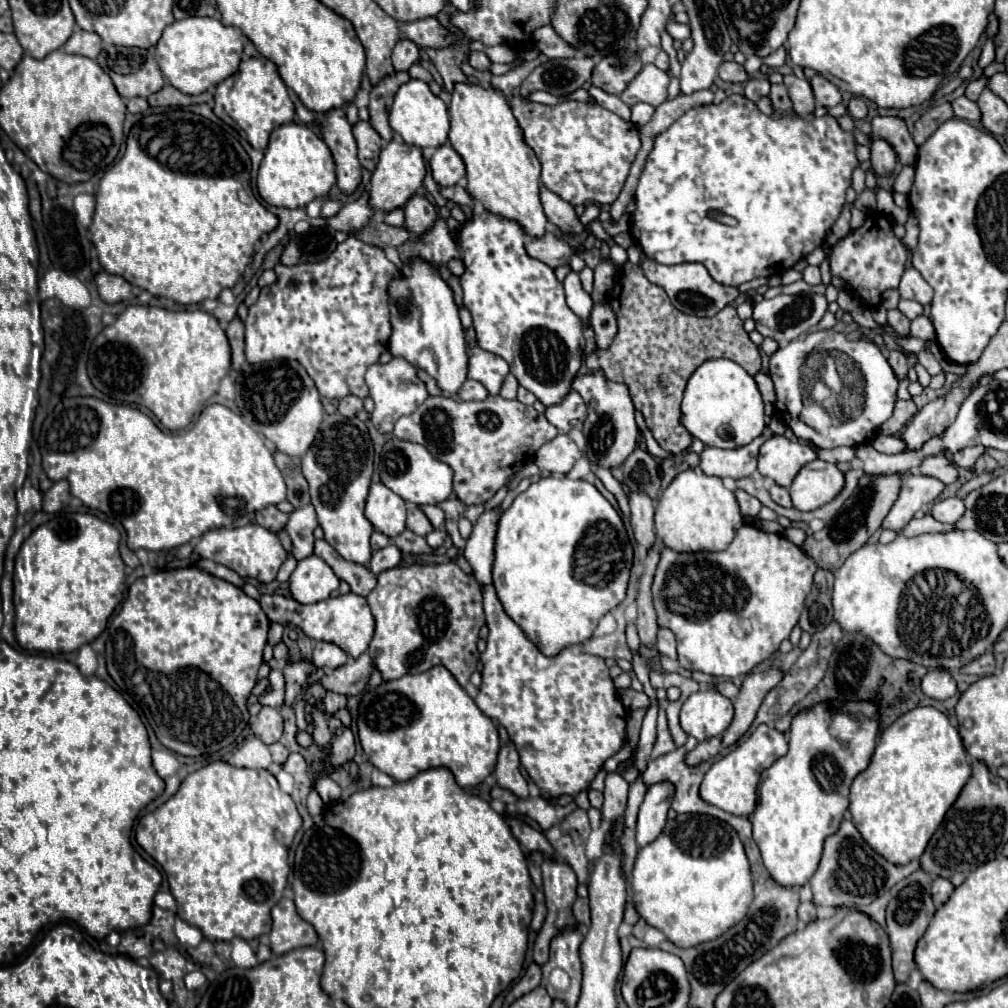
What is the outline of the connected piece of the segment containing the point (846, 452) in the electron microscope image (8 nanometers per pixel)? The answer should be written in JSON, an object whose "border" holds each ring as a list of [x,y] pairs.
{"border":[[[836,447],[834,451],[820,451],[818,457],[822,459],[828,459],[830,463],[836,463],[836,461],[852,461],[856,455],[854,455],[854,447]]]}

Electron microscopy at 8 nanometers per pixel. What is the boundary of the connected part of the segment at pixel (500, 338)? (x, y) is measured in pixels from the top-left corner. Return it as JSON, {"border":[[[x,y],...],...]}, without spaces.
{"border":[[[490,211],[474,213],[458,233],[462,261],[466,267],[466,271],[460,275],[460,285],[464,291],[464,307],[472,315],[478,347],[508,361],[510,373],[518,379],[518,383],[530,393],[534,393],[544,407],[548,407],[560,403],[564,395],[570,393],[570,385],[578,369],[582,367],[586,341],[582,335],[582,321],[566,305],[564,287],[556,279],[554,269],[534,257],[530,259],[524,249],[526,239],[528,235],[524,233],[520,223],[494,215]]]}

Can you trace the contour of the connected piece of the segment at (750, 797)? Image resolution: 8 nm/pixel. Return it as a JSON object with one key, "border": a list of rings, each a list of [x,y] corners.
{"border":[[[760,725],[746,741],[738,743],[726,757],[712,763],[700,785],[700,797],[708,801],[708,805],[724,809],[732,815],[750,817],[756,807],[756,787],[762,771],[770,767],[776,759],[780,759],[786,751],[788,751],[786,735],[776,731],[774,727]]]}

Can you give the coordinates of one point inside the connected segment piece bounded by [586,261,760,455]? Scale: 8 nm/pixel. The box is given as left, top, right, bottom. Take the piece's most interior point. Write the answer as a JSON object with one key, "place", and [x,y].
{"place":[657,348]}

